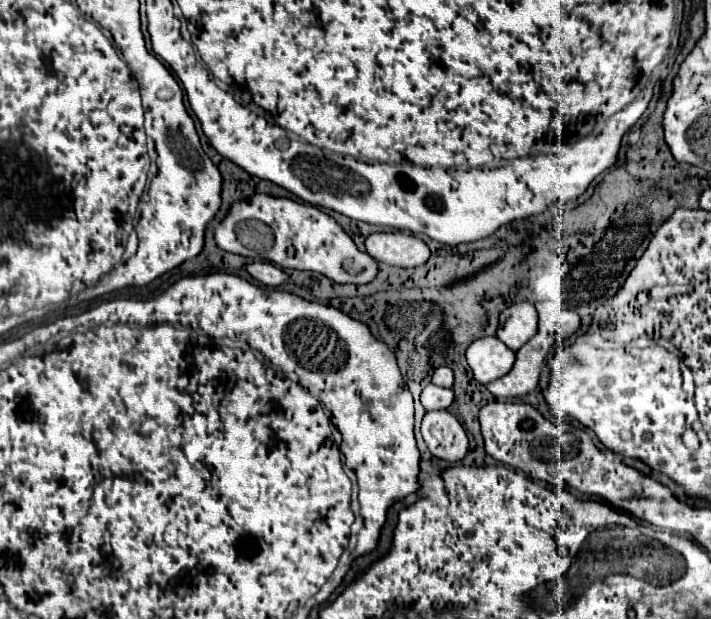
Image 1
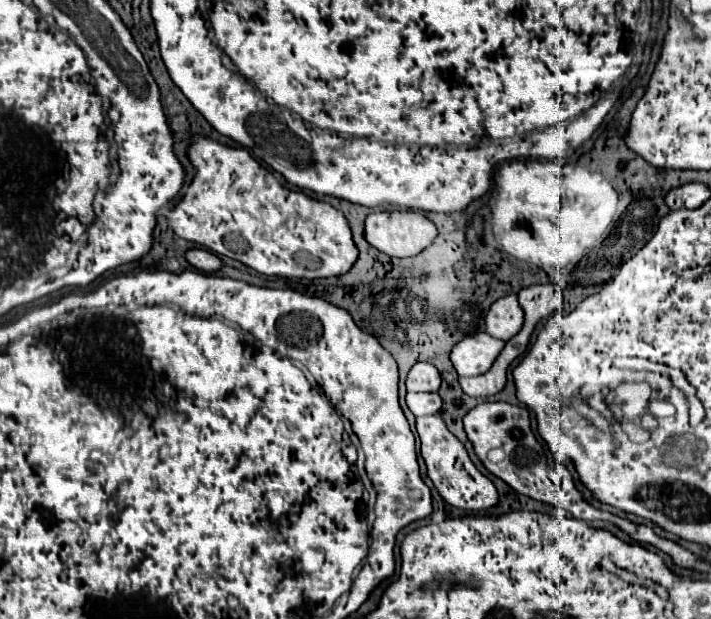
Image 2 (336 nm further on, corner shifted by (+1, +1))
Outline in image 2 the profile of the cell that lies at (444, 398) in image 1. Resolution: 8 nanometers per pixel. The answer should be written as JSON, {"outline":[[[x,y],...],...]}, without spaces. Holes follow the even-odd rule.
{"outline":[[[407,393],[407,407],[415,417],[433,415],[441,409],[439,393]]]}

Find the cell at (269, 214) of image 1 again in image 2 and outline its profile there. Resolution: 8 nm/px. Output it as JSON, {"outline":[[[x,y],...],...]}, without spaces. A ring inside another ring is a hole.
{"outline":[[[193,137],[189,147],[189,159],[195,165],[195,179],[189,185],[183,201],[167,215],[175,235],[201,243],[213,249],[217,255],[225,255],[245,263],[247,267],[277,277],[295,279],[319,279],[347,273],[357,261],[357,247],[351,237],[351,229],[341,211],[329,203],[309,199],[301,191],[281,187],[279,179],[261,167],[247,149],[225,147],[207,137]]]}

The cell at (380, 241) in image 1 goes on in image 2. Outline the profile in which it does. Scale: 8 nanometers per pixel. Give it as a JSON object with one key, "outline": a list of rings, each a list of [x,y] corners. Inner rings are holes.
{"outline":[[[375,211],[365,221],[367,243],[389,257],[415,257],[423,249],[427,249],[435,237],[437,237],[435,225],[429,219],[425,219],[421,213],[413,213],[413,211],[407,211],[407,213]]]}

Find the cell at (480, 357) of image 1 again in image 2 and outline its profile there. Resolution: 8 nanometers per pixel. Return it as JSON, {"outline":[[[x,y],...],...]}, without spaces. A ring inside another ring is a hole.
{"outline":[[[477,333],[459,341],[451,351],[451,361],[459,373],[459,377],[481,375],[491,369],[505,343],[487,333]]]}

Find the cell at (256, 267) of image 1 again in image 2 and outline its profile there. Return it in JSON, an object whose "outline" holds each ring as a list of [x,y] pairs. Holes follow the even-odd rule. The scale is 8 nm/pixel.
{"outline":[[[191,249],[191,251],[187,251],[187,261],[191,265],[195,265],[197,269],[209,271],[209,273],[219,271],[223,267],[223,261],[215,253],[211,253],[207,249]]]}

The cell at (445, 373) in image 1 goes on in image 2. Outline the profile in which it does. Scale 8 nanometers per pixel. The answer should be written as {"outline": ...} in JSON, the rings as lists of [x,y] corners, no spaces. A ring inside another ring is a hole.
{"outline":[[[415,363],[407,375],[407,391],[437,391],[441,375],[431,363]]]}

